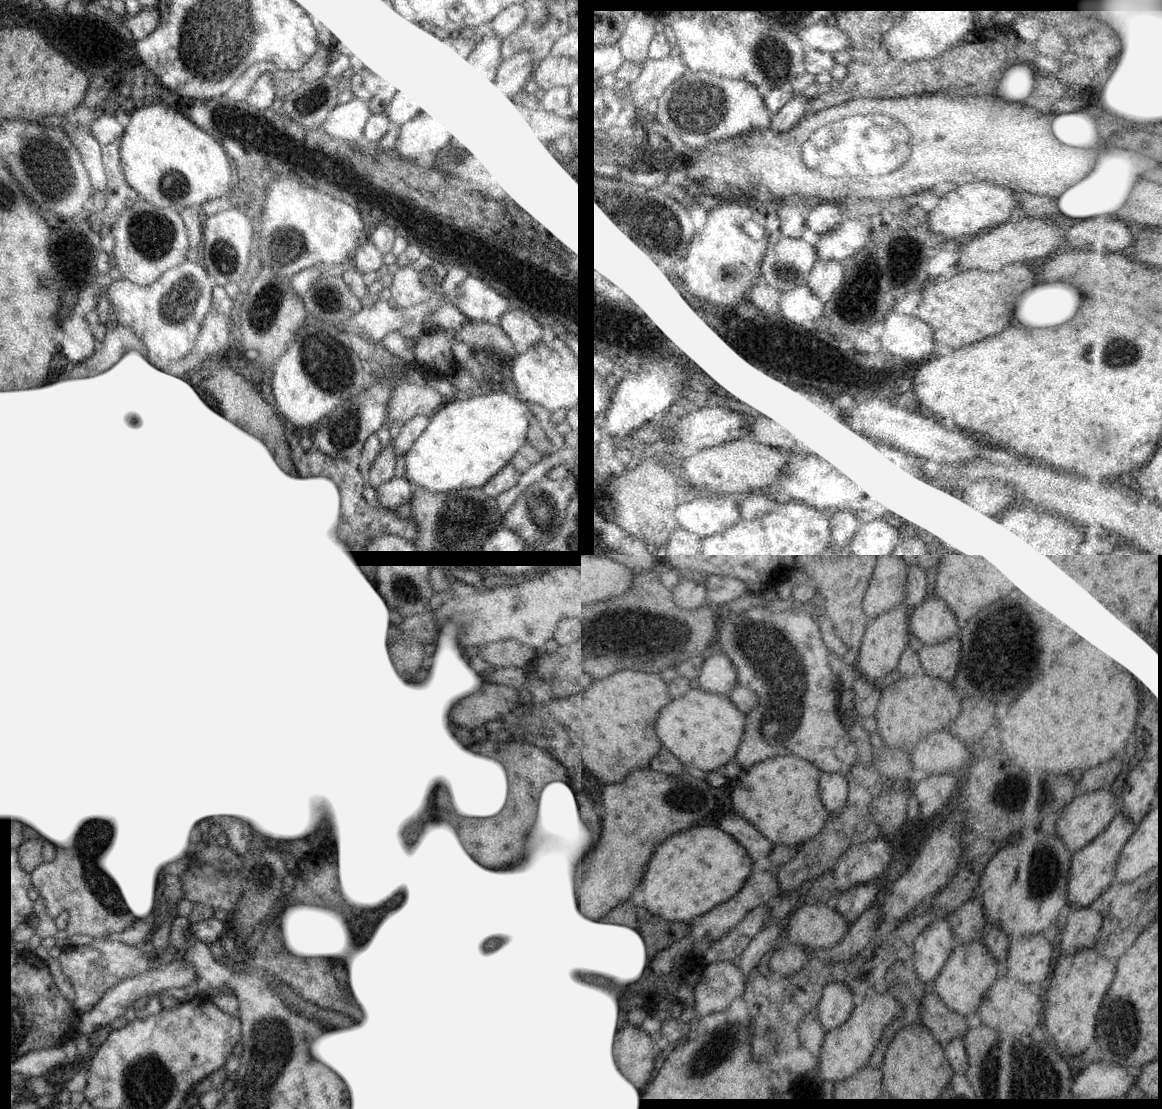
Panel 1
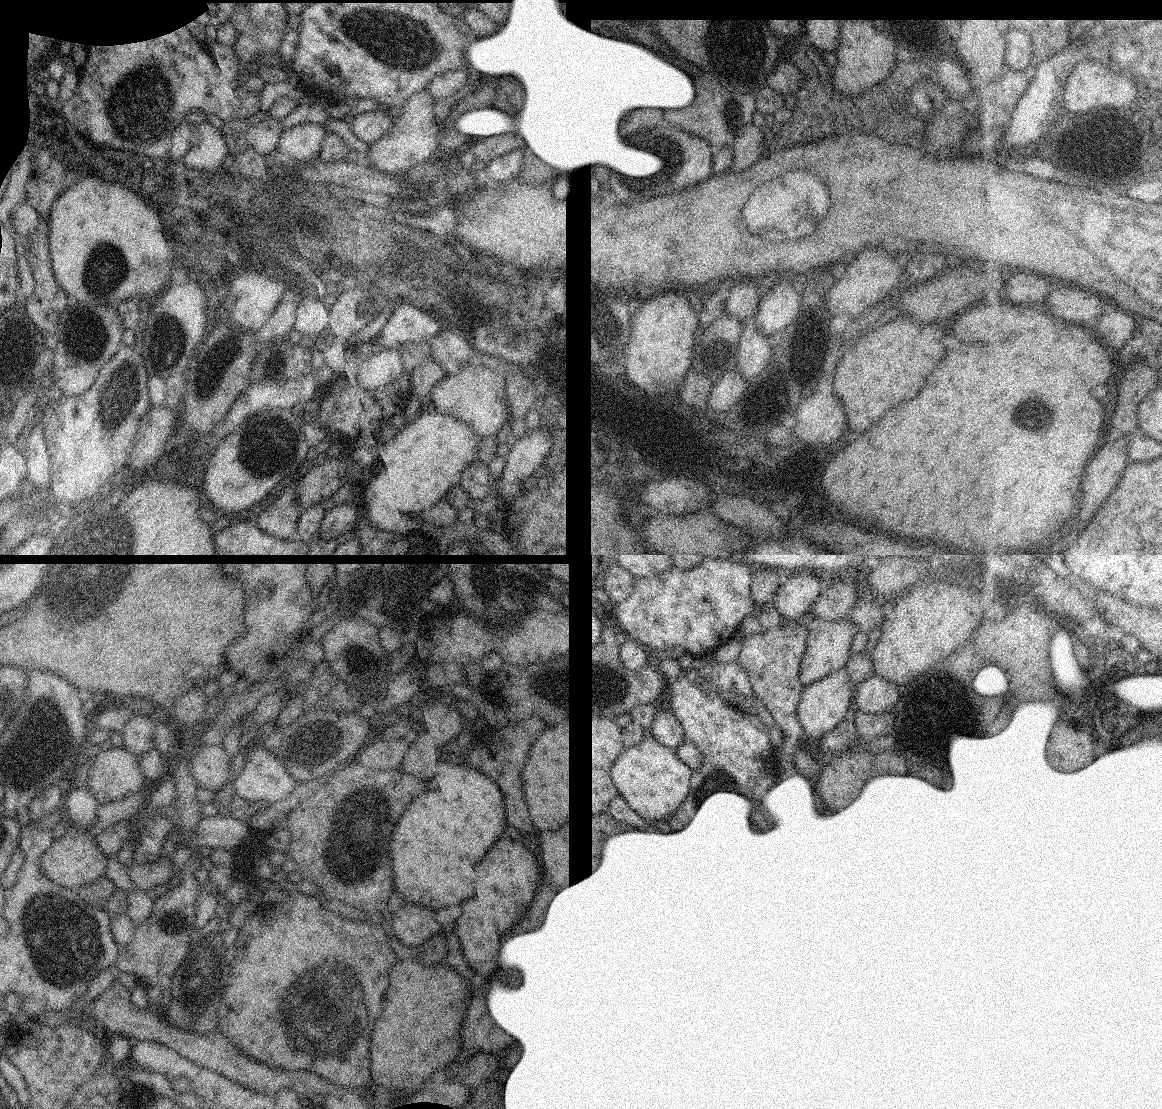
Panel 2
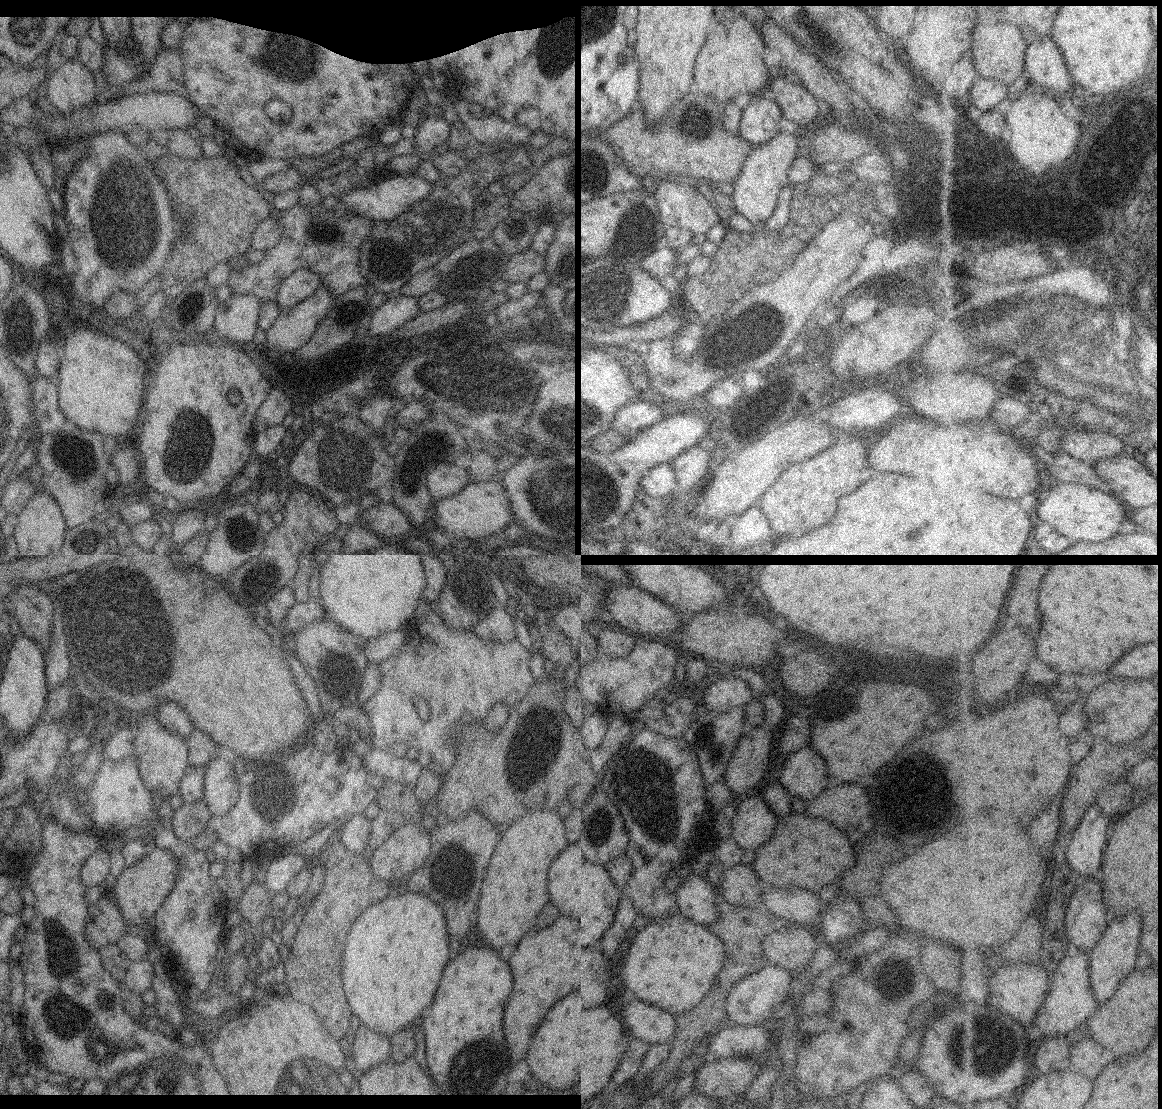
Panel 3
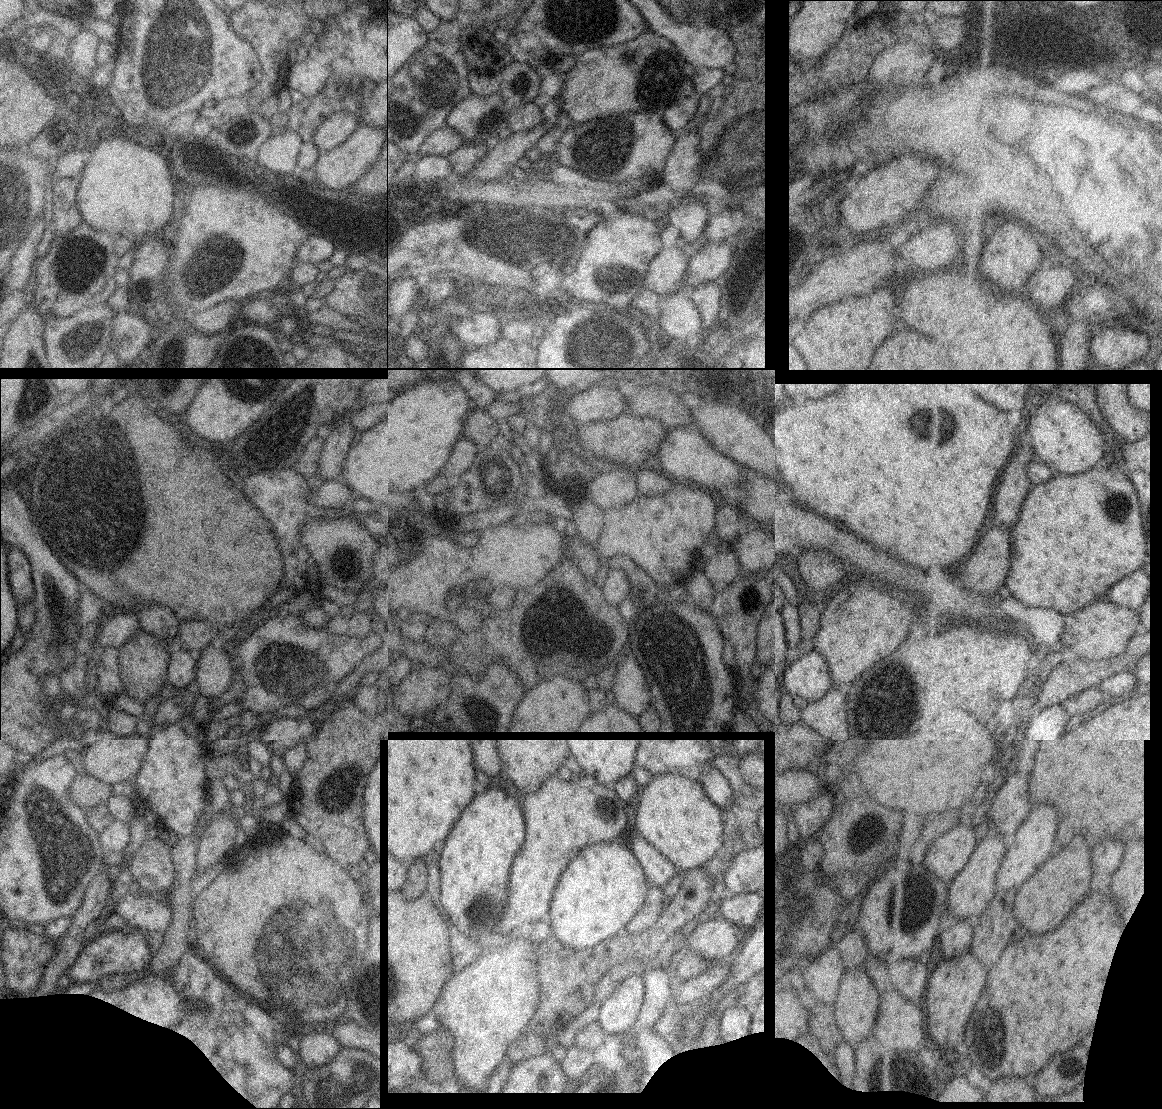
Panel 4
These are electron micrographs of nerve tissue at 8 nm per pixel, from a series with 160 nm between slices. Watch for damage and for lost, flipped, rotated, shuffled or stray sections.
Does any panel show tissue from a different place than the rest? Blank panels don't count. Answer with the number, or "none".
none

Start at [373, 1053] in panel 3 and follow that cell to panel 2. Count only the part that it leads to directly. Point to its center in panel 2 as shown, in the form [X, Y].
[413, 925]

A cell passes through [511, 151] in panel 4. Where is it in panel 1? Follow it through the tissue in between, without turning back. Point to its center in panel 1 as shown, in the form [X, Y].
[655, 76]

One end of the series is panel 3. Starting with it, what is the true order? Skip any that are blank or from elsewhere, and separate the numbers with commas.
3, 4, 1, 2

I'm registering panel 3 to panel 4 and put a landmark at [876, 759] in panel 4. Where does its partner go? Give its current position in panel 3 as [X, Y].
[921, 881]

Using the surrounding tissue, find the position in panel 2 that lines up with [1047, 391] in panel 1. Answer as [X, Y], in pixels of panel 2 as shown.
[943, 474]

